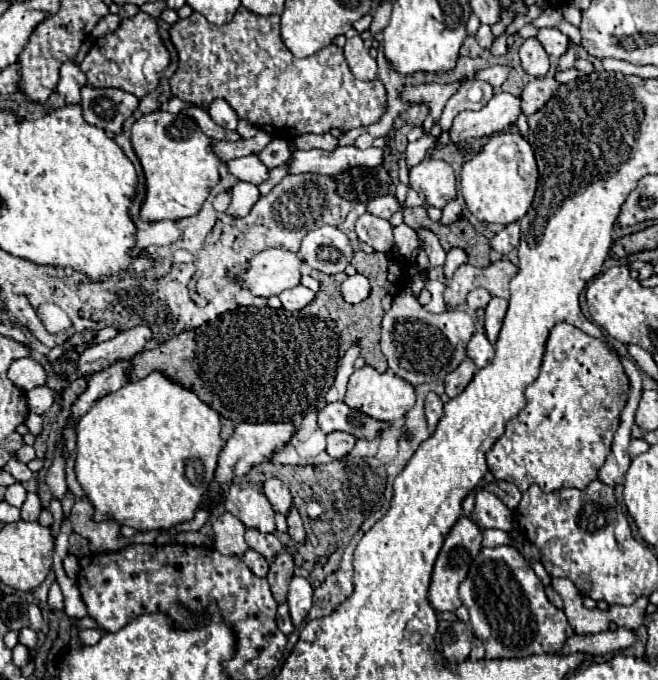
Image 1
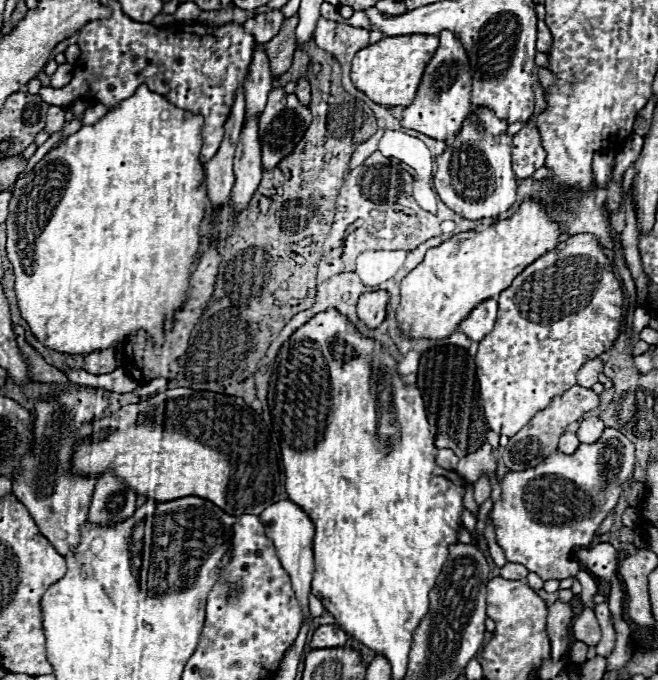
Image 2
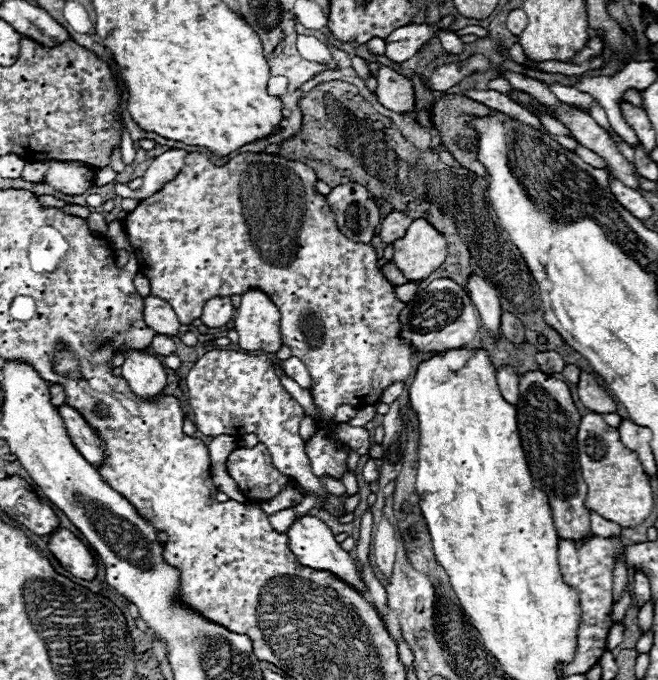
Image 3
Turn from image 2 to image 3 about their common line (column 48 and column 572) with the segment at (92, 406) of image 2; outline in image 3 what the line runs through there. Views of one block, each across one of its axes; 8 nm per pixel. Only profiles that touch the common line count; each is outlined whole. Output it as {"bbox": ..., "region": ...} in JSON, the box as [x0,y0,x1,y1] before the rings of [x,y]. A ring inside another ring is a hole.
{"bbox":[516,370,594,540],"region":[[[530,370],[520,376],[518,390],[520,390],[520,398],[516,404],[518,430],[532,478],[536,480],[534,486],[548,494],[548,502],[554,512],[554,522],[560,538],[564,540],[592,538],[594,534],[590,530],[590,510],[586,510],[584,506],[588,486],[582,478],[576,450],[580,414],[578,408],[574,406],[570,388],[566,382],[556,380],[540,370]]]}

